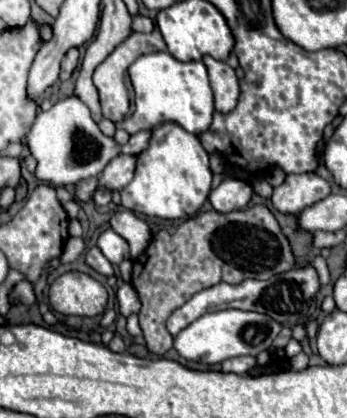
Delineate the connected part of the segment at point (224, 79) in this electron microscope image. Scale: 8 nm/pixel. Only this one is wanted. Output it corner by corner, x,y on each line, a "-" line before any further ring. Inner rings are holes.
210,55
202,57
202,63
208,69
210,75
210,85
214,91
214,105
218,111
228,113
236,107
238,103
238,95
240,95
240,87
238,87
238,77
234,73
234,69
226,63
226,61
218,61

